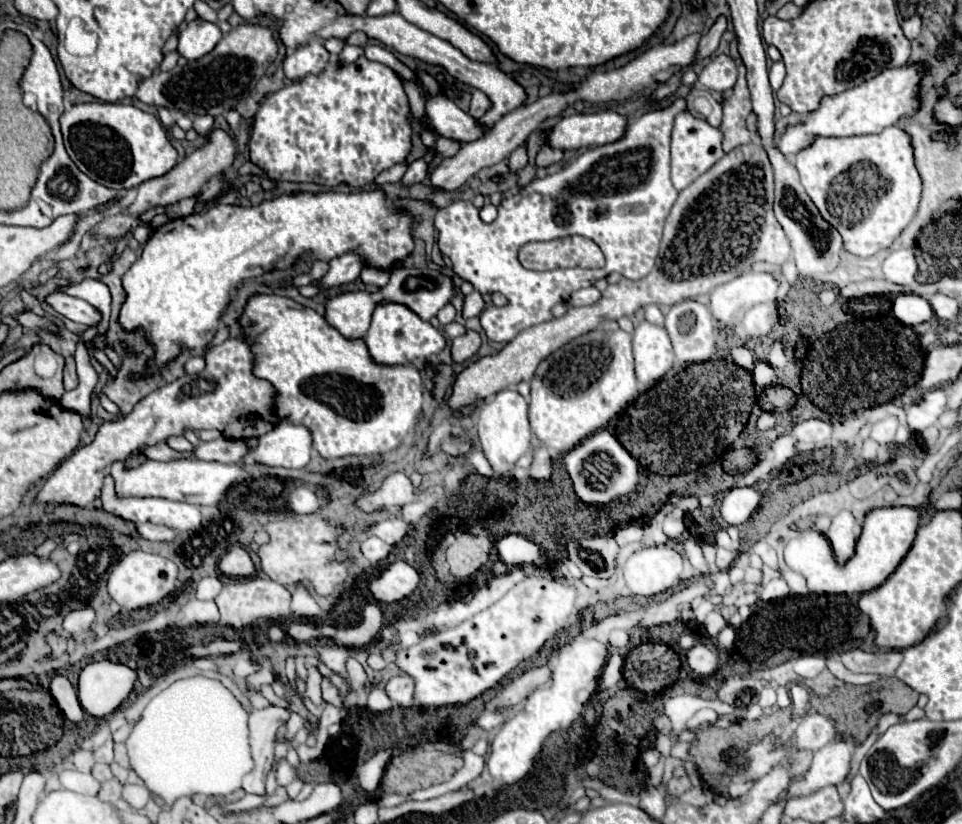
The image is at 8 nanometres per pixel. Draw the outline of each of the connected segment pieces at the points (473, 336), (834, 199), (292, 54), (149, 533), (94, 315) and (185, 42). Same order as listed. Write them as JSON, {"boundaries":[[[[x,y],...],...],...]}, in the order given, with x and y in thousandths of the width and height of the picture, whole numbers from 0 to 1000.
{"boundaries":[[[[485,402],[483,407],[473,409],[471,421],[469,421],[471,438],[479,441],[479,438],[488,436],[498,424],[498,419],[500,419],[500,411],[498,411],[498,404],[494,404],[494,402]]],[[[930,152],[912,164],[847,166],[841,178],[826,188],[826,203],[831,208],[833,225],[851,254],[853,263],[876,288],[876,302],[891,312],[905,312],[918,302],[924,302],[949,268],[957,244],[959,220],[951,203],[947,166]]],[[[325,50],[323,55],[300,62],[300,67],[294,74],[294,89],[300,98],[311,98],[319,89],[332,89],[342,72],[344,67],[338,62],[336,52]]],[[[151,635],[151,637],[144,637],[142,640],[147,652],[153,654],[153,657],[180,657],[184,652],[184,644],[176,642],[176,640],[163,640],[163,637],[157,637],[157,635]]],[[[51,356],[47,360],[47,368],[57,375],[61,382],[78,390],[78,392],[90,392],[90,394],[101,394],[103,392],[103,377],[95,373],[90,365],[72,360],[65,356]]],[[[205,23],[196,28],[192,38],[188,38],[184,62],[194,74],[203,74],[219,64],[221,57],[228,52],[228,47],[230,47],[230,38],[226,30]]]]}

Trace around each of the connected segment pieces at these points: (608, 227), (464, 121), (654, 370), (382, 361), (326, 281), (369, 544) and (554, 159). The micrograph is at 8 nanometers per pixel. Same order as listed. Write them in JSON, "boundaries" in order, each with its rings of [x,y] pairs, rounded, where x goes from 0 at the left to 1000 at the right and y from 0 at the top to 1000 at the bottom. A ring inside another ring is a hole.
{"boundaries":[[[[704,118],[704,120],[702,120],[695,130],[691,130],[691,132],[679,132],[679,135],[668,137],[662,147],[658,147],[658,149],[652,152],[648,166],[641,169],[639,174],[631,174],[631,176],[625,176],[625,178],[614,178],[614,181],[610,181],[610,186],[602,188],[596,198],[591,198],[591,200],[585,203],[583,208],[579,208],[579,210],[575,210],[575,212],[569,212],[567,217],[554,217],[548,227],[544,227],[544,232],[540,232],[540,234],[533,237],[531,242],[521,244],[519,263],[517,263],[510,273],[504,273],[504,271],[498,266],[498,256],[492,251],[490,244],[473,244],[473,246],[469,246],[467,251],[460,251],[458,256],[454,256],[454,261],[452,261],[452,275],[456,278],[456,302],[458,302],[458,307],[460,307],[463,312],[469,314],[469,319],[471,319],[471,331],[473,331],[475,336],[479,336],[481,341],[488,341],[488,343],[492,346],[492,351],[498,353],[498,356],[515,356],[515,353],[519,353],[519,356],[523,356],[523,358],[529,363],[529,370],[527,370],[527,373],[508,373],[508,375],[504,375],[504,377],[500,380],[500,394],[502,394],[502,399],[504,399],[504,404],[506,404],[506,409],[508,409],[510,414],[527,416],[527,414],[531,414],[540,402],[544,402],[544,399],[548,399],[548,397],[552,397],[552,394],[571,390],[571,387],[575,385],[575,382],[573,382],[573,373],[579,370],[579,368],[587,368],[598,351],[610,348],[610,341],[612,341],[612,343],[619,343],[621,339],[631,336],[635,329],[641,329],[641,331],[646,331],[646,334],[652,336],[652,339],[666,339],[666,336],[670,336],[670,334],[679,326],[681,314],[683,314],[683,307],[685,307],[685,295],[687,295],[687,283],[689,283],[691,266],[693,266],[693,261],[695,261],[695,256],[698,256],[698,251],[700,251],[700,246],[702,246],[702,242],[704,242],[704,229],[698,225],[698,217],[695,217],[695,174],[698,174],[700,147],[702,147],[702,140],[704,140],[706,135],[714,135],[714,120],[710,120],[710,118]],[[589,285],[606,285],[606,288],[619,292],[619,295],[625,300],[627,309],[629,309],[629,317],[631,317],[629,324],[625,324],[625,326],[602,326],[602,324],[598,324],[598,326],[577,326],[577,329],[550,329],[550,326],[542,324],[542,319],[537,317],[537,305],[540,305],[542,297],[546,297],[546,295],[550,295],[550,292],[587,290]]],[[[460,115],[448,118],[442,127],[442,137],[452,154],[452,161],[475,169],[477,174],[492,174],[500,169],[508,157],[488,137],[479,135],[469,120]]],[[[668,390],[658,404],[660,455],[666,465],[681,465],[700,445],[700,421],[689,397]]],[[[394,370],[392,380],[388,380],[388,390],[384,404],[379,409],[384,431],[394,443],[425,443],[431,436],[448,436],[463,421],[463,407],[458,399],[452,399],[448,392],[438,390],[429,377],[421,375],[421,370]]],[[[357,307],[354,312],[348,312],[342,317],[342,331],[334,339],[336,348],[350,348],[363,341],[373,339],[375,326],[379,324],[379,314],[369,307]]],[[[384,652],[375,659],[375,671],[377,676],[381,676],[387,684],[392,686],[396,678],[400,678],[406,669],[406,661],[398,659],[396,654],[392,652]]],[[[564,176],[558,188],[558,203],[571,203],[575,198],[581,198],[585,193],[585,183],[571,181],[571,176]]]]}

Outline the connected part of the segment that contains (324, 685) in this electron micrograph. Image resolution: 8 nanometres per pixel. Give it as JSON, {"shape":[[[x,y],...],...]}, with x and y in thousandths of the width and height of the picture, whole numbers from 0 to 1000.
{"shape":[[[336,822],[336,826],[334,826],[334,839],[336,839],[336,851],[338,851],[338,853],[348,856],[348,858],[352,858],[352,860],[359,858],[359,846],[357,846],[357,841],[352,839],[350,831],[346,831],[346,826],[344,826],[342,822]]]}

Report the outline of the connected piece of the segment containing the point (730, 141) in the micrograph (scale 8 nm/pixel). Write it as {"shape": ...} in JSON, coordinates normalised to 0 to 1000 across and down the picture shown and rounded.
{"shape":[[[768,79],[768,93],[766,101],[752,125],[752,149],[749,149],[749,161],[752,161],[752,183],[758,186],[764,178],[779,174],[779,159],[774,154],[774,144],[781,137],[781,120],[779,120],[779,108],[774,98],[774,79]]]}

